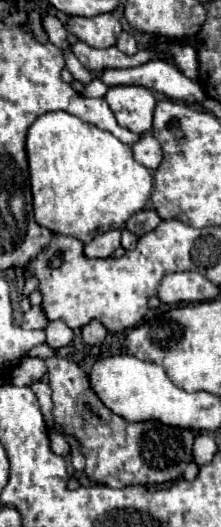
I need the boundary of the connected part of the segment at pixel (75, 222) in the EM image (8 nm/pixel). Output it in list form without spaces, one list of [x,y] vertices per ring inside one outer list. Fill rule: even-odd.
[[[68,112],[40,116],[28,130],[26,152],[34,218],[50,232],[90,242],[102,232],[124,228],[124,222],[150,200],[152,172],[134,160],[132,148]]]

